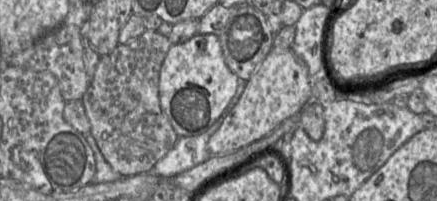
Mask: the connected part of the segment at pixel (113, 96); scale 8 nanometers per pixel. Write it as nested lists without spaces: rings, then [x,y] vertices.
[[[146,29],[140,36],[130,39],[107,55],[101,56],[95,74],[82,97],[87,117],[105,160],[121,176],[134,176],[151,172],[155,164],[176,144],[179,136],[163,112],[159,99],[159,76],[163,61],[173,44],[157,30]]]

